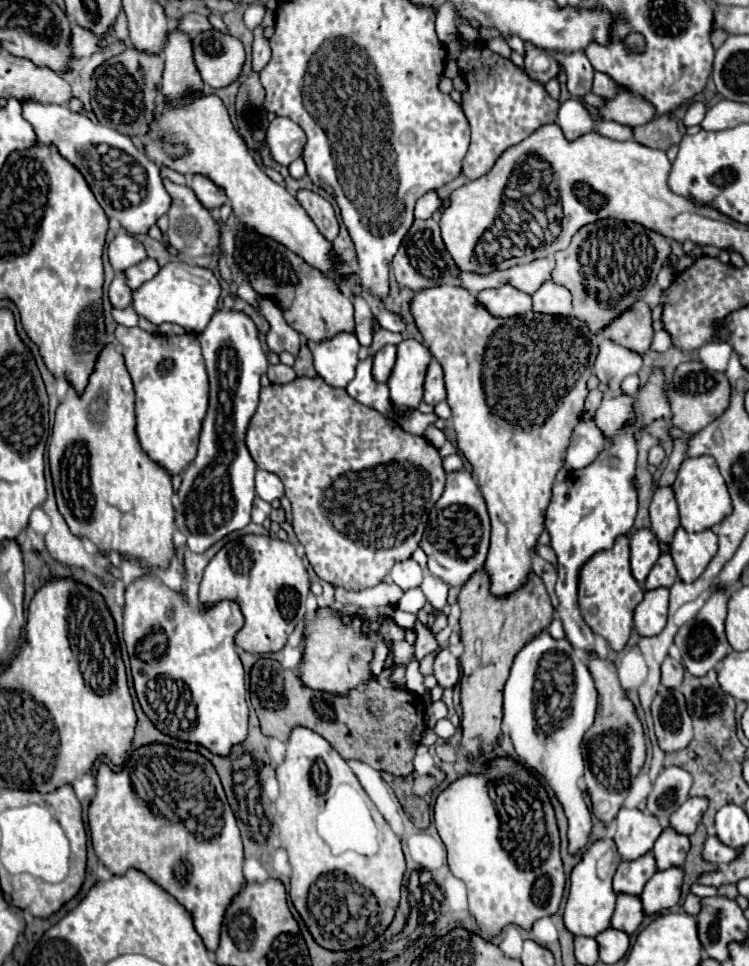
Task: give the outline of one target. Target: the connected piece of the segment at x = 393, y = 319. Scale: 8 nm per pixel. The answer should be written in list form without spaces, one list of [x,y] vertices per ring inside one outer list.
[[[378,310],[376,318],[378,318],[378,324],[380,324],[382,328],[386,328],[386,330],[392,330],[392,332],[402,332],[402,330],[406,328],[404,318],[402,318],[400,314],[396,314],[396,312]]]

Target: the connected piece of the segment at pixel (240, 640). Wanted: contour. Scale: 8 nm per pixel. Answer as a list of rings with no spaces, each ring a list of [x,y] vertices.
[[[244,534],[220,548],[208,562],[200,582],[200,602],[232,598],[240,604],[244,626],[236,634],[236,646],[246,652],[276,652],[284,648],[294,626],[304,618],[310,590],[308,570],[288,540]]]

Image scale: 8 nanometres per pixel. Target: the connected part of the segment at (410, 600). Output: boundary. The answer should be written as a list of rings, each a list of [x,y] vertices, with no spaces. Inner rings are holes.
[[[412,588],[412,590],[406,590],[404,596],[400,598],[398,602],[398,608],[404,610],[404,612],[412,612],[412,614],[418,614],[426,604],[426,596],[420,588]]]

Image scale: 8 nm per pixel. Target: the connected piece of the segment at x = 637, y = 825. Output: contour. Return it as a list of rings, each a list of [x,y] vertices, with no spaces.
[[[622,808],[618,812],[618,830],[614,834],[614,842],[618,854],[624,860],[636,860],[642,854],[650,852],[656,838],[662,832],[662,826],[656,816],[646,814],[636,808]]]

